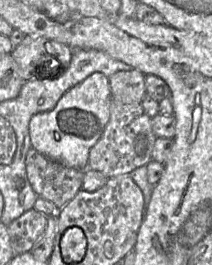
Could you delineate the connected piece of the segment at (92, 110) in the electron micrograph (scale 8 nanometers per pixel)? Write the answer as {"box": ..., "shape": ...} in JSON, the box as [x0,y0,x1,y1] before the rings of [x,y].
{"box":[29,72,111,170],"shape":[[[100,72],[92,73],[64,93],[52,110],[31,117],[29,121],[31,146],[65,166],[86,170],[89,151],[99,140],[109,121],[111,100],[108,77]]]}

